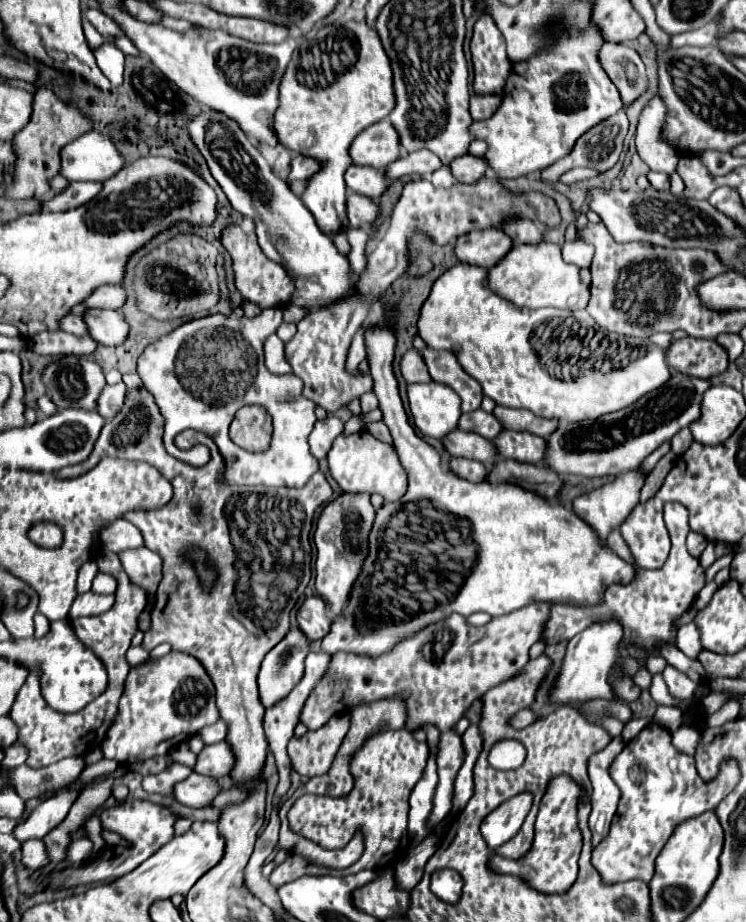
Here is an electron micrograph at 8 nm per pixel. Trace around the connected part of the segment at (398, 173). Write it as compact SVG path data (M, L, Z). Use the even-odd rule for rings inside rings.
M419 149L415 153L409 153L409 155L393 161L387 167L387 175L391 179L405 177L405 175L429 175L435 169L439 169L441 165L443 163L439 161L439 157L435 157L435 153L431 153L429 149Z

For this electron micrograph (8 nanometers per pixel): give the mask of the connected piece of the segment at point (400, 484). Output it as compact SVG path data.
M359 431L359 433L353 433L353 435L339 435L335 441L333 441L333 447L327 455L329 459L329 469L331 469L331 475L333 479L337 481L337 485L347 491L347 493L379 493L385 501L397 501L405 495L407 491L407 471L405 467L401 465L399 461L399 455L395 451L393 445L387 445L383 441L377 441L369 431Z

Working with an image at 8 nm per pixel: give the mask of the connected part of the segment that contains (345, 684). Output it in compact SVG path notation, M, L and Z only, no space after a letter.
M539 603L539 605L527 605L511 615L503 617L493 617L487 625L483 627L471 627L465 623L465 619L457 613L453 613L449 619L443 619L421 633L413 635L411 639L399 643L391 653L379 655L379 657L367 657L367 655L353 655L353 653L335 653L329 671L325 677L319 681L319 685L313 689L309 699L305 701L305 707L301 711L301 723L305 723L309 729L317 729L325 725L333 715L351 711L357 703L369 703L375 699L383 697L393 697L393 695L403 695L407 697L409 705L409 719L407 727L413 731L423 723L433 723L441 731L441 741L439 741L439 783L435 791L435 801L433 801L433 811L429 817L429 829L435 829L451 811L451 793L453 793L453 783L455 783L455 773L459 771L463 763L463 745L461 737L453 735L451 729L453 725L463 717L465 709L479 699L487 689L503 683L505 679L513 677L527 665L529 661L529 649L533 643L537 643L543 637L547 617L549 617L551 603Z

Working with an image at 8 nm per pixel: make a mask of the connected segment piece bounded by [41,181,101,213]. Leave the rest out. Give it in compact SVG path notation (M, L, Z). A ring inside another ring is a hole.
M85 181L85 183L69 183L69 187L53 197L47 197L41 203L41 211L43 213L53 213L53 211L69 211L75 209L79 205L85 205L87 201L91 201L97 193L101 191L101 183L93 183L93 181Z

